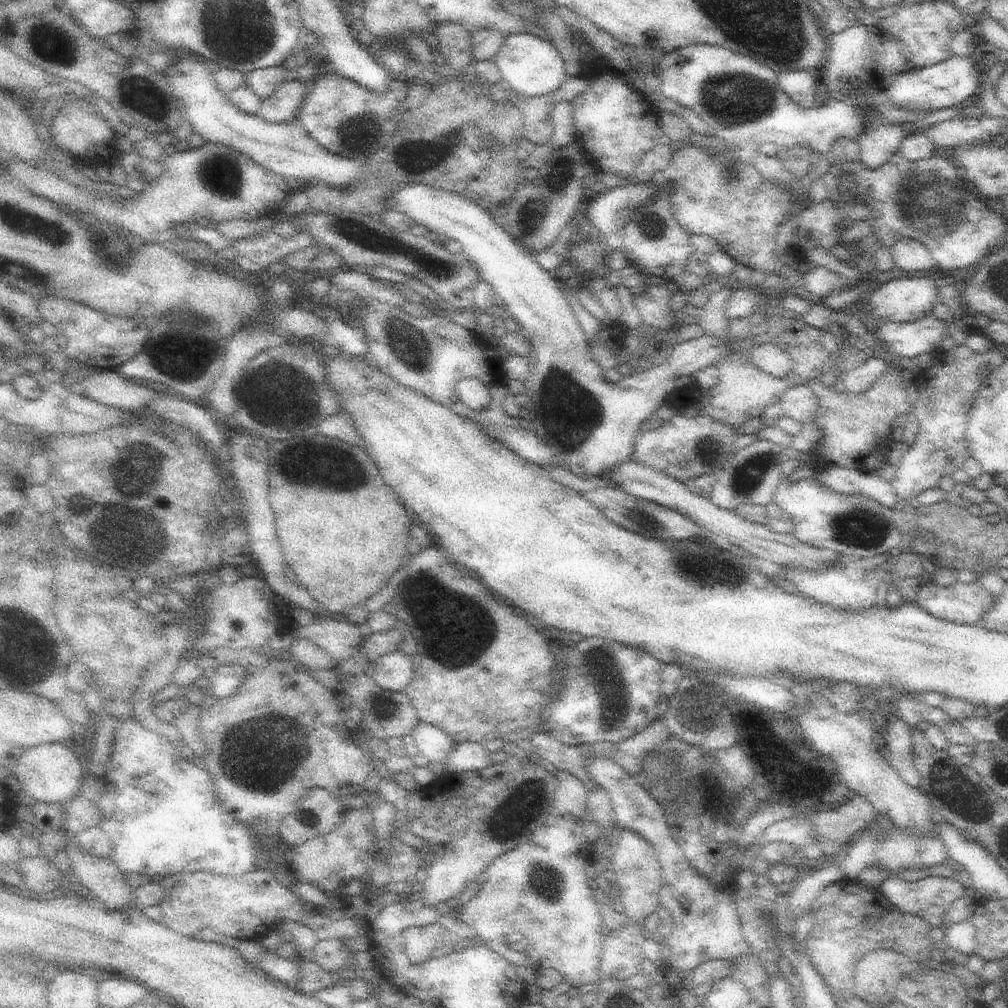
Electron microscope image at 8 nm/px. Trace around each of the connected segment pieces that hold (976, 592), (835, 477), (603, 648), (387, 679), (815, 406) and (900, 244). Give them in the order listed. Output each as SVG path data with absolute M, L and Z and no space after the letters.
M978 579L973 584L950 584L948 588L932 582L922 582L916 602L926 612L956 622L977 626L984 614L994 606L995 596Z
M828 466L828 468L812 474L824 486L838 494L864 494L872 500L878 500L886 508L896 511L896 504L900 498L891 482L872 472L842 466Z
M583 637L570 652L562 694L554 698L543 723L543 729L570 746L598 741L625 742L642 732L657 719L662 692L663 672L667 665L652 654L630 648L616 640Z
M403 651L381 656L375 663L372 678L380 688L405 691L415 674L410 655Z
M808 385L788 389L779 400L786 415L803 424L816 422L820 414L820 400Z
M900 238L892 247L894 262L904 274L936 271L936 260L928 246L913 238Z

